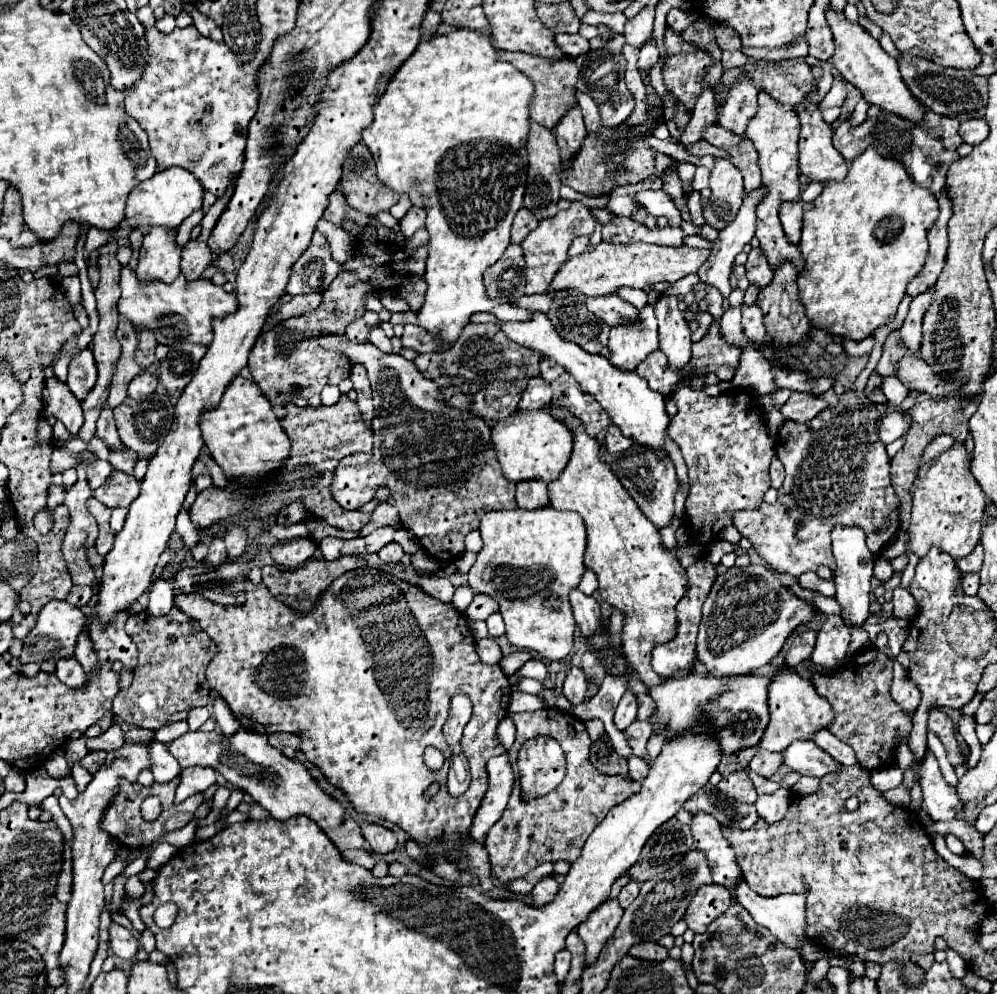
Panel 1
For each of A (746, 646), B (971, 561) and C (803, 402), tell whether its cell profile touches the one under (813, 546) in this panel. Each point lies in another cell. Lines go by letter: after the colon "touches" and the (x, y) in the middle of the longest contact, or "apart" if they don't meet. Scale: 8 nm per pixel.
A: touches (772, 569)
B: apart
C: touches (806, 421)

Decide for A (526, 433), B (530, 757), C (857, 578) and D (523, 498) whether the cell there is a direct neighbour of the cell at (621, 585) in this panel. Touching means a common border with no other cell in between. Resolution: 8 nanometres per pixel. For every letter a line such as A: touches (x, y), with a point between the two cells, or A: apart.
A: touches (571, 437)
B: apart
C: apart
D: touches (547, 493)

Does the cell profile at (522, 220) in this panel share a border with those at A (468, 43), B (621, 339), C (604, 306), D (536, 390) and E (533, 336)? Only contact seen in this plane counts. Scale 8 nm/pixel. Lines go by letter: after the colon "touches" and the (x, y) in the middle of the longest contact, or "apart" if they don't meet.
A: touches (512, 223)
B: apart
C: apart
D: apart
E: apart

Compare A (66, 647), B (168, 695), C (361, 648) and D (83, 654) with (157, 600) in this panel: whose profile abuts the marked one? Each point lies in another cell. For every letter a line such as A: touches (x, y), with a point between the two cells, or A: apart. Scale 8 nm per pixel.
A: apart
B: touches (158, 615)
C: touches (174, 597)
D: apart

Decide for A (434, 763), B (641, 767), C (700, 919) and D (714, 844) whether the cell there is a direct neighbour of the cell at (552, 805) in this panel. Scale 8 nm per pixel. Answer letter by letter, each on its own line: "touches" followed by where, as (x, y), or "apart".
A: apart
B: touches (634, 779)
C: apart
D: apart

